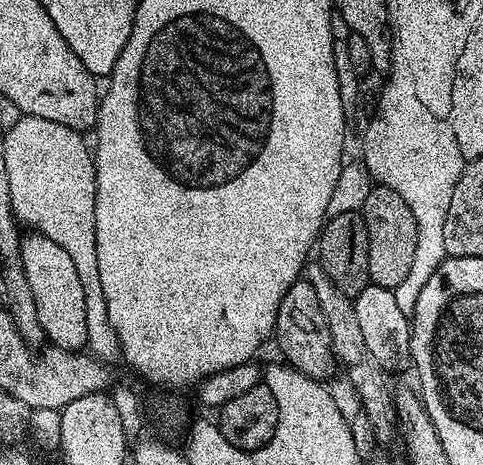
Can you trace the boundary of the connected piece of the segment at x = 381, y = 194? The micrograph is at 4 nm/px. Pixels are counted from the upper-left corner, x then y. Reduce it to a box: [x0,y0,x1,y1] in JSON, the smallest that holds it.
[361,185,417,290]

